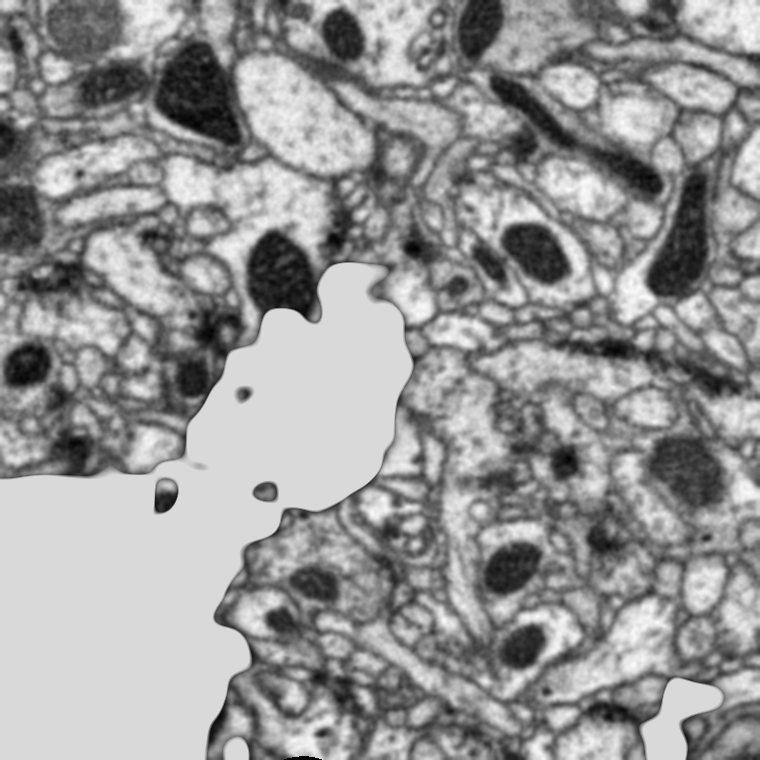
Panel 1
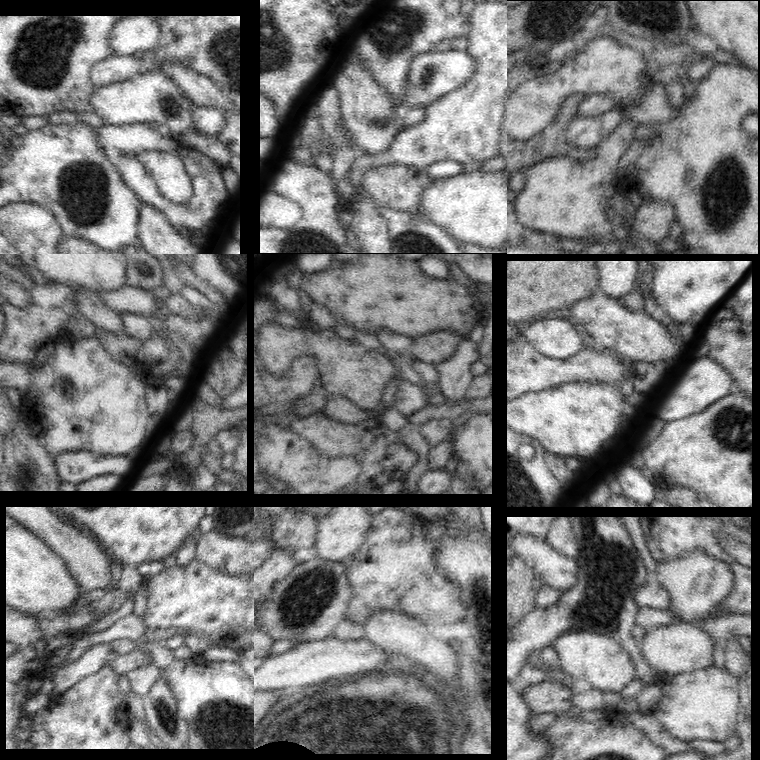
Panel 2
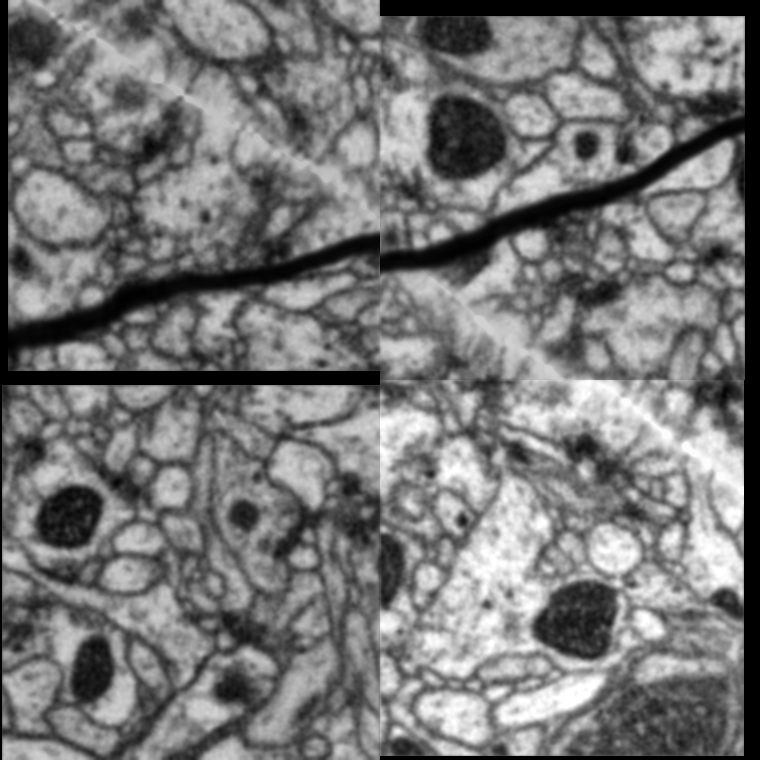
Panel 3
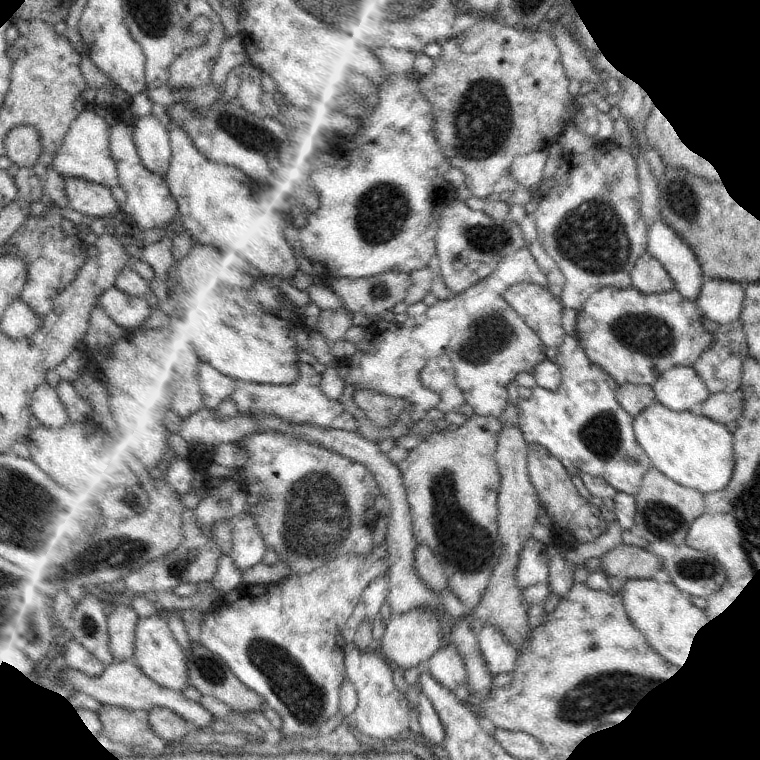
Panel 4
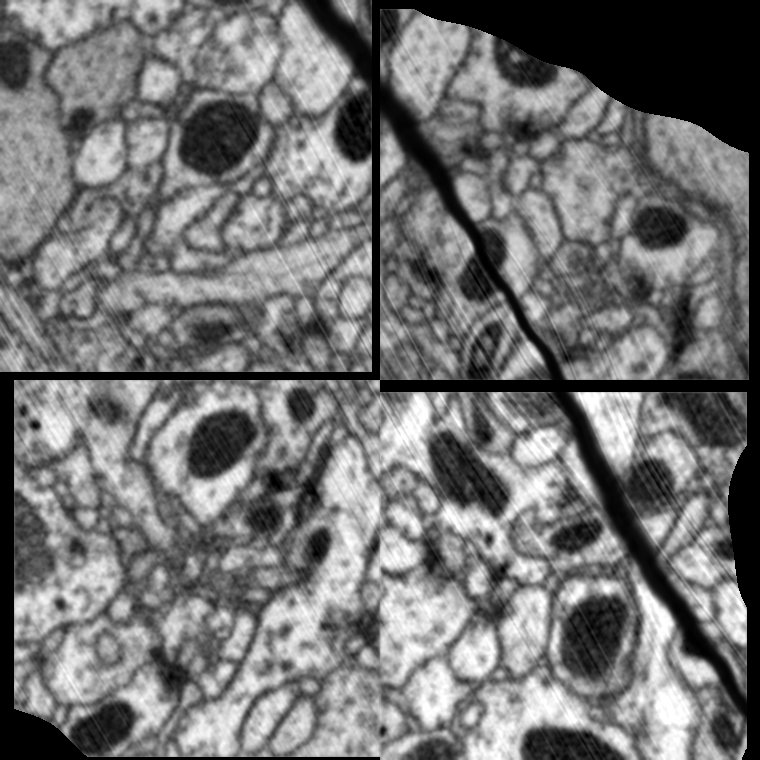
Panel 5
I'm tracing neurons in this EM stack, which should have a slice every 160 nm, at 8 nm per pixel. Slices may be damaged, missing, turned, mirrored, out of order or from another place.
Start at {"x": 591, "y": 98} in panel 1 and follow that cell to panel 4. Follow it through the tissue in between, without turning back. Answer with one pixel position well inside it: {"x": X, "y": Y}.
{"x": 648, "y": 275}

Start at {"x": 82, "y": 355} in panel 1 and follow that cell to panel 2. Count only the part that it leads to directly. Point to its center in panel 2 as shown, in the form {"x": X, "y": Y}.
{"x": 517, "y": 583}

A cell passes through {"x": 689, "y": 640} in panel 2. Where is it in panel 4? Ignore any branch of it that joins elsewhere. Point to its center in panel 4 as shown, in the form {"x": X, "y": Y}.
{"x": 90, "y": 199}

